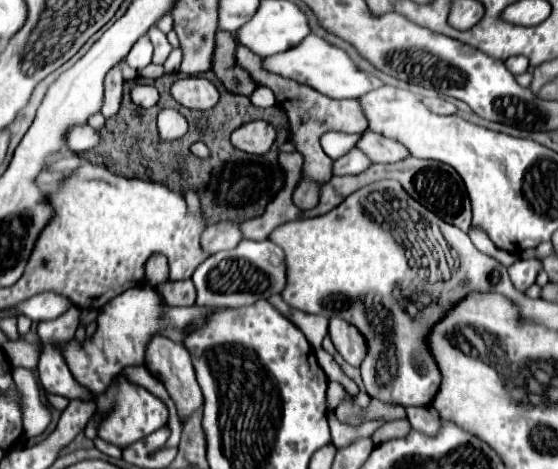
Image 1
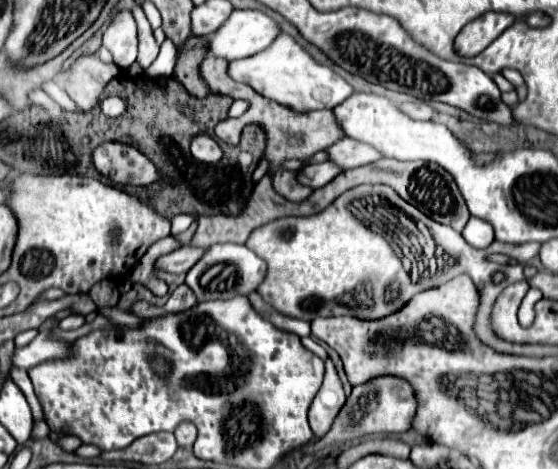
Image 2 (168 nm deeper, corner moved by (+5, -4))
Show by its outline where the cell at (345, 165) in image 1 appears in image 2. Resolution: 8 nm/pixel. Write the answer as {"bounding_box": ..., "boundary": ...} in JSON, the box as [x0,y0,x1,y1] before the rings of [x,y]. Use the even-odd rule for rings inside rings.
{"bounding_box":[299,161,341,189],"boundary":[[[325,161],[325,163],[317,163],[317,165],[305,165],[299,171],[299,183],[309,185],[313,189],[317,187],[325,187],[325,183],[331,183],[337,175],[339,175],[341,167],[337,167],[333,161]]]}

